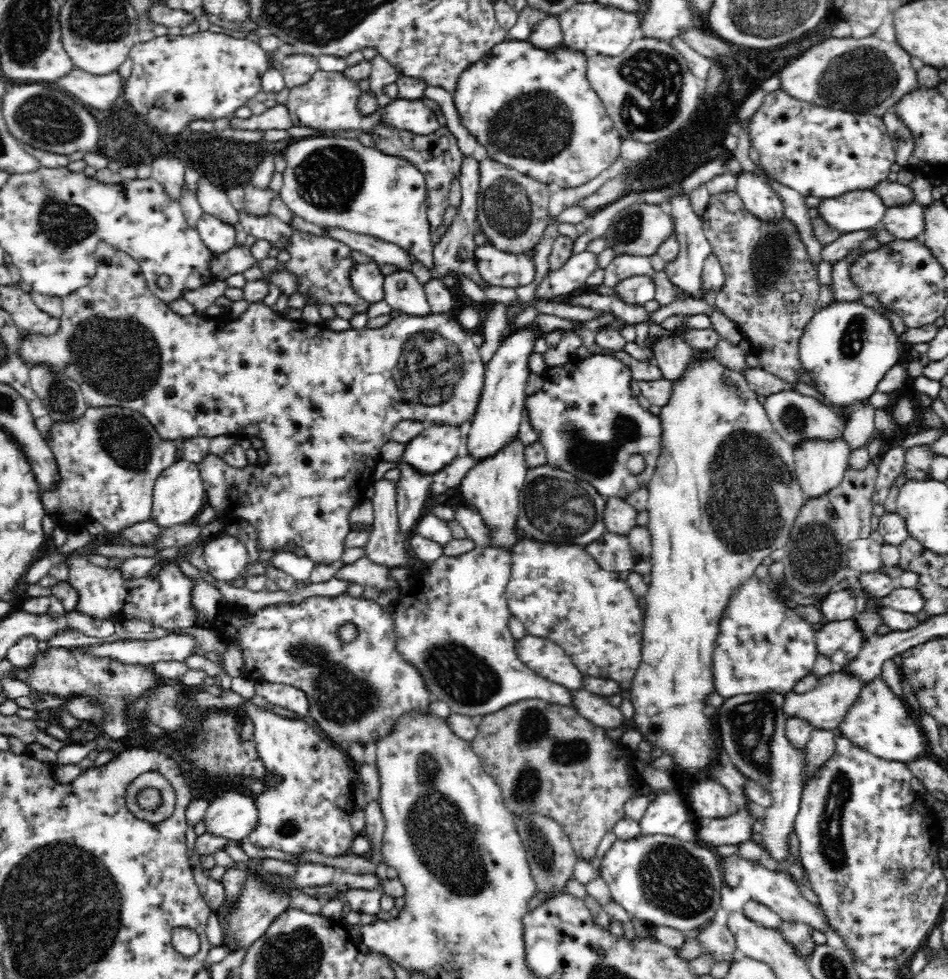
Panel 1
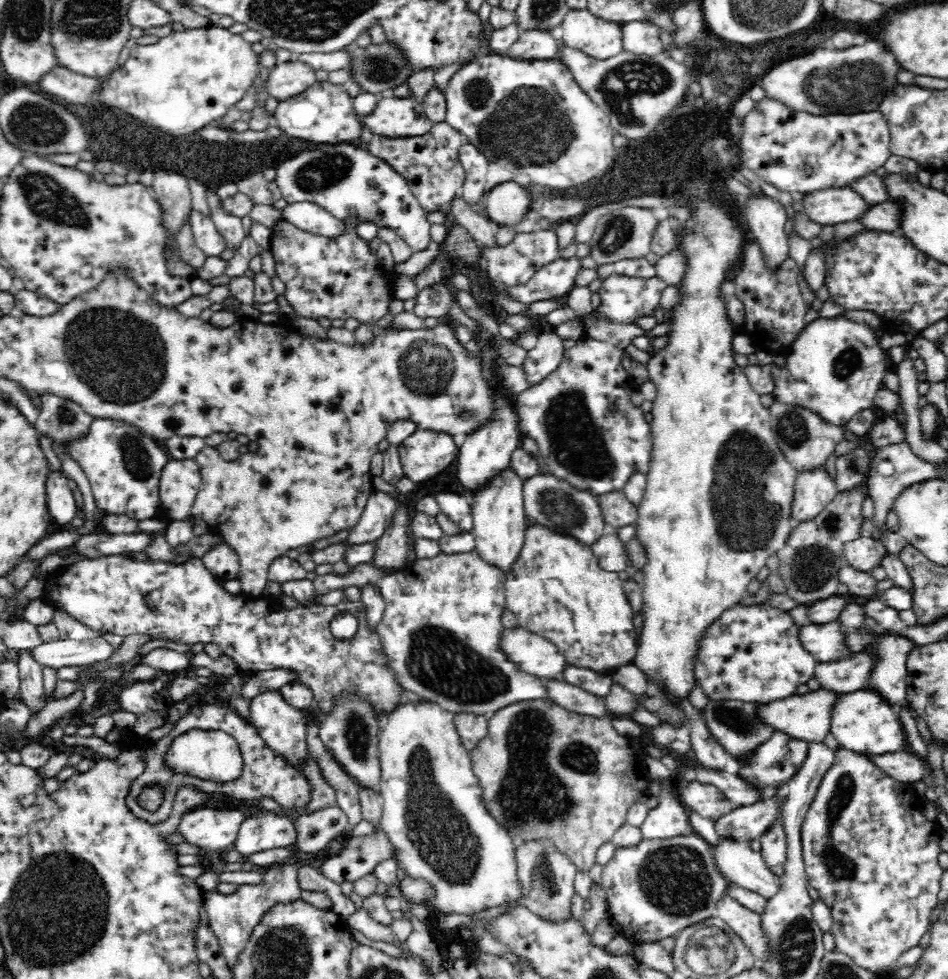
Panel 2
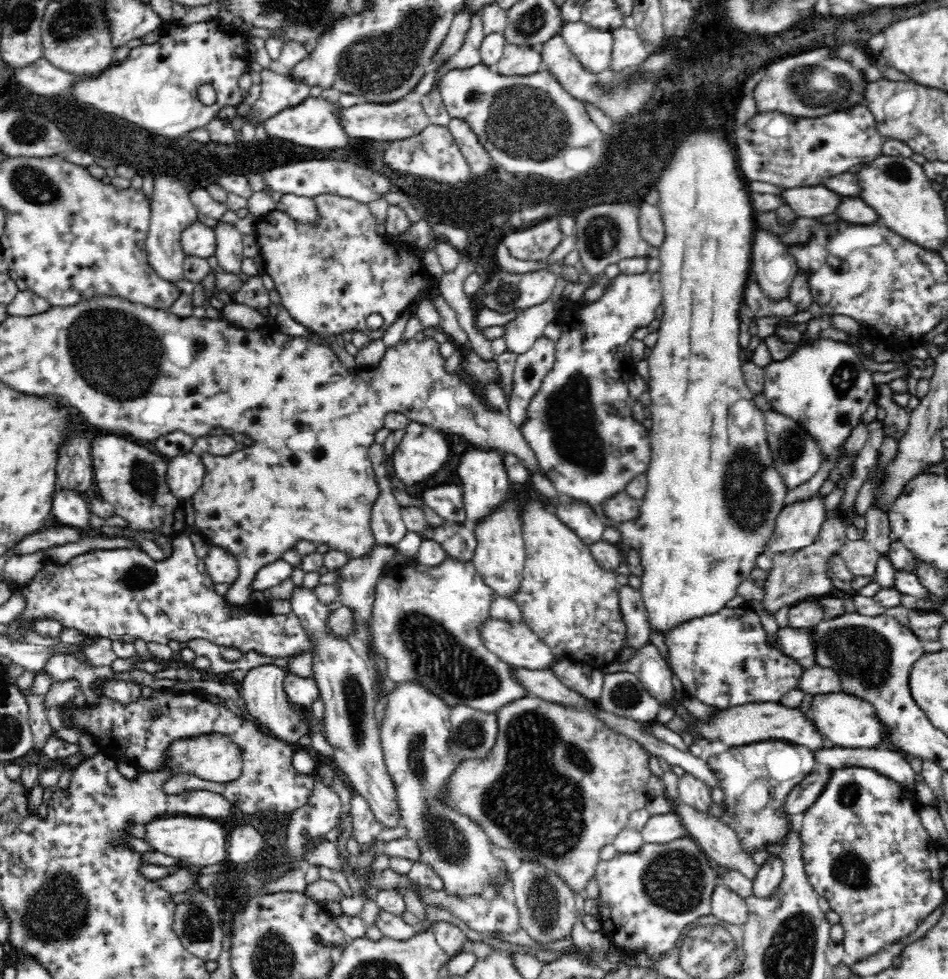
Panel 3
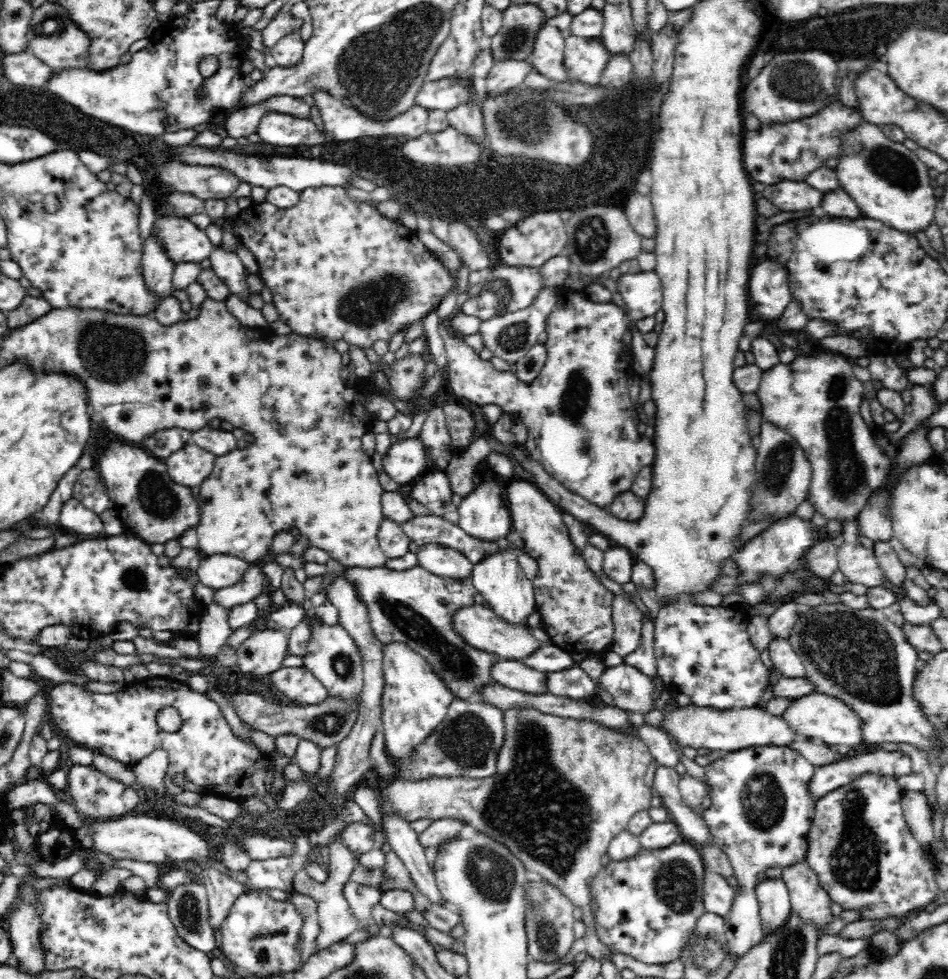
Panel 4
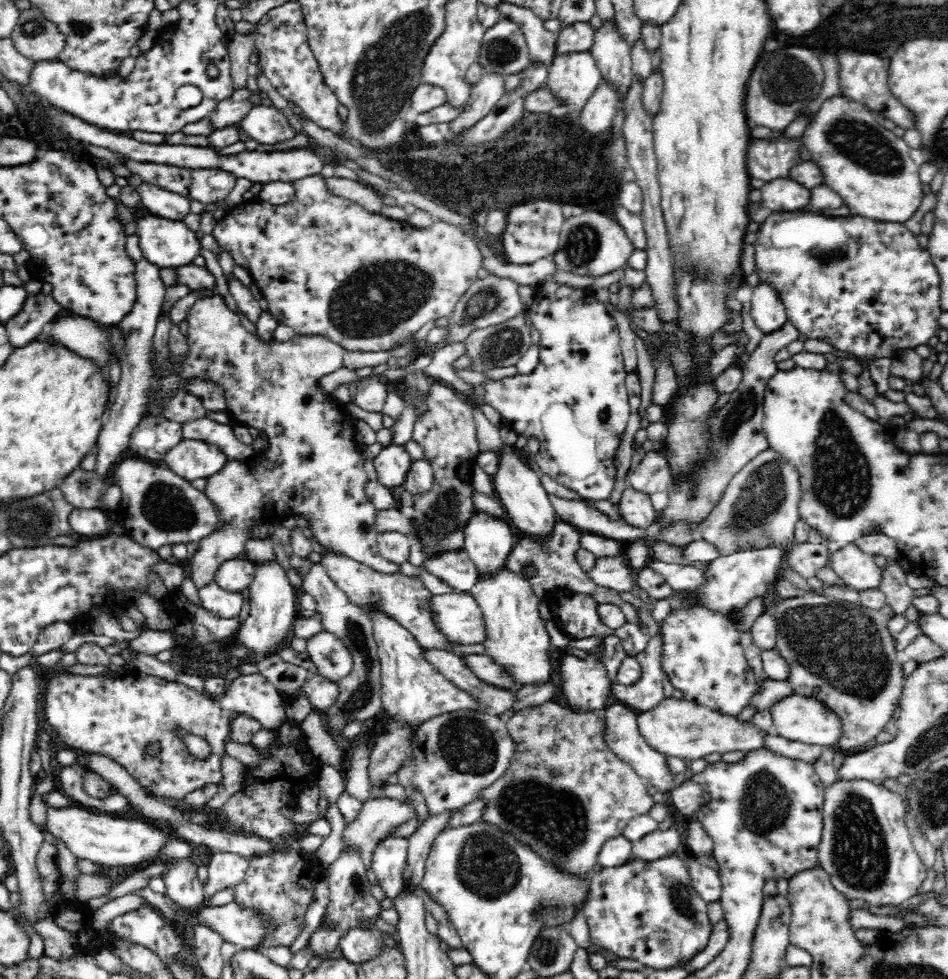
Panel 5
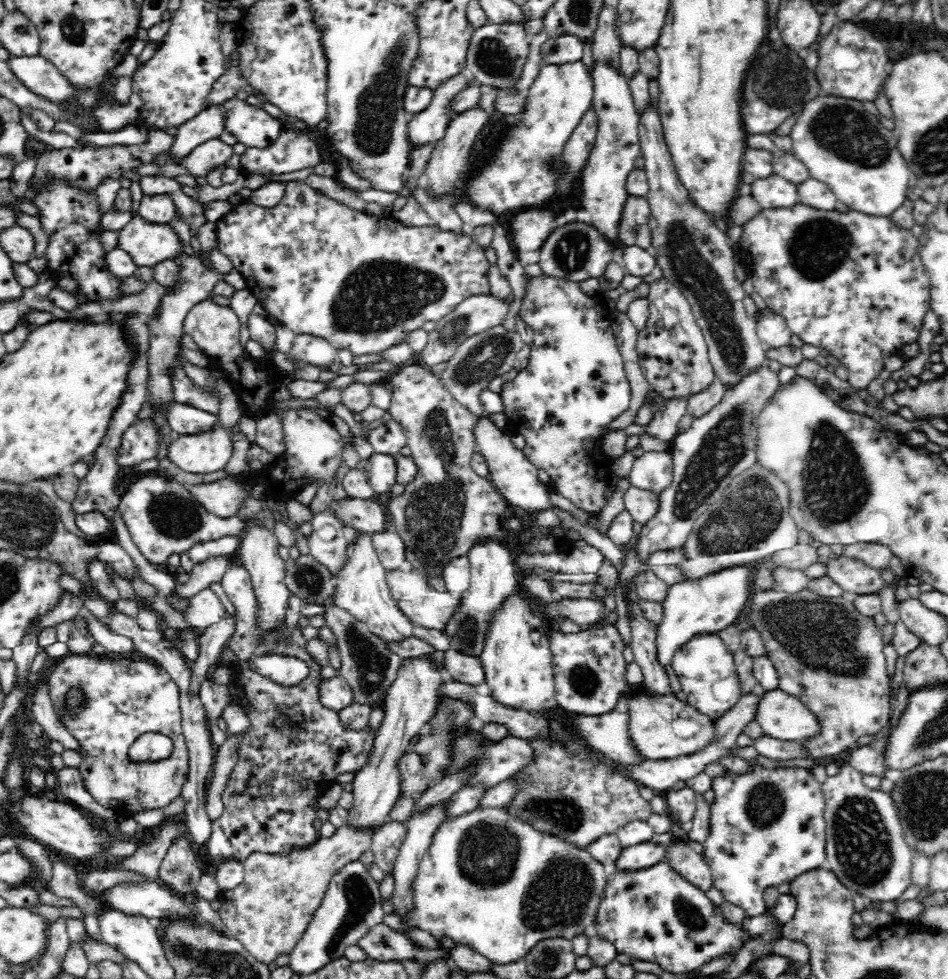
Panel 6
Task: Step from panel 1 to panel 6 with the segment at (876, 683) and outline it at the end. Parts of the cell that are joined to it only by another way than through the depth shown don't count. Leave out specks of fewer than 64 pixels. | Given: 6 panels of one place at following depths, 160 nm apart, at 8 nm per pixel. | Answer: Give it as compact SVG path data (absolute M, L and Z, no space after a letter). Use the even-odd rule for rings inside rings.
M778 688L758 695L753 721L764 735L784 741L800 741L817 733L817 720L799 698Z

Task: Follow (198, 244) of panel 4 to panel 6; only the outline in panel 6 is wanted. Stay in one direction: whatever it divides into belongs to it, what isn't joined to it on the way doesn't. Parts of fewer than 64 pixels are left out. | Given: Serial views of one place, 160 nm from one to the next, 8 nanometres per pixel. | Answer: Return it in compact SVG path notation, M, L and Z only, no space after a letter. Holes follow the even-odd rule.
M134 214L120 230L116 230L115 248L128 254L137 267L151 267L164 259L174 258L184 245L167 224L146 222Z

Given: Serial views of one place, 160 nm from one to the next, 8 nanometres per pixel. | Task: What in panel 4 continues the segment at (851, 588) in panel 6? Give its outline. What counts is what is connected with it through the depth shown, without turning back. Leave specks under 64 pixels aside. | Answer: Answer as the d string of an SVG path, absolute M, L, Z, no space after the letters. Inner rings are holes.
M858 517L848 524L843 524L841 534L845 542L837 546L836 559L838 569L846 580L854 584L862 584L869 589L882 586L885 579L874 552L860 543Z

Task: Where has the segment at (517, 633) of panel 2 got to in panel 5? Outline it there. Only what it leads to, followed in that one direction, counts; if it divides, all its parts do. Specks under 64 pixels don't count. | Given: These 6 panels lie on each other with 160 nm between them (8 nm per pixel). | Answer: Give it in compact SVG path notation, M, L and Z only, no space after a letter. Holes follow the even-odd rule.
M432 593L425 602L432 624L454 644L482 644L486 640L481 608L471 593Z

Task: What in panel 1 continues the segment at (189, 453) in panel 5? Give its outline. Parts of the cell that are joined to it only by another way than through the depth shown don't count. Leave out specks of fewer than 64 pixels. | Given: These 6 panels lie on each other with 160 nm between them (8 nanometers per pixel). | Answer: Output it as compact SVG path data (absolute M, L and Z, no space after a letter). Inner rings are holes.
M182 459L165 468L156 479L153 489L153 520L162 528L192 523L206 506L206 491L199 465Z

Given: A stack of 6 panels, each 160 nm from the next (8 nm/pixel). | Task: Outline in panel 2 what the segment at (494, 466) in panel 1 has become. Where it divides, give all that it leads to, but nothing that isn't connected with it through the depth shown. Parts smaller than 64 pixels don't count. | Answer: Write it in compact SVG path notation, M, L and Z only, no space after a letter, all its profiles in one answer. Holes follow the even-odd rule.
M506 468L484 491L473 495L471 534L475 539L475 551L486 565L496 567L506 578L521 558L525 535L531 524L523 502L523 482L511 468Z

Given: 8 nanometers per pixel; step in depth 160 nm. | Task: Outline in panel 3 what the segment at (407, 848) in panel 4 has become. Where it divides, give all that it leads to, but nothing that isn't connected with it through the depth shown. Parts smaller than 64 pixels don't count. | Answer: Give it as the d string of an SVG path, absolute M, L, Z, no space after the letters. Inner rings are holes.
M298 584L292 592L290 602L293 613L298 617L312 645L311 673L324 702L323 735L333 749L335 764L344 780L351 783L352 788L364 797L376 820L388 828L398 828L402 822L402 811L396 785L385 763L379 727L374 717L373 671L366 666L366 660L354 652L347 638L334 633L328 621L331 610L318 600L312 589Z

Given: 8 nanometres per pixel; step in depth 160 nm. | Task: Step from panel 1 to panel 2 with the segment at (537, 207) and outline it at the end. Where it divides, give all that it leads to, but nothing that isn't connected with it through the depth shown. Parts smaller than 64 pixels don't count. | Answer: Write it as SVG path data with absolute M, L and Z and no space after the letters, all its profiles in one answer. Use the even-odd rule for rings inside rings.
M512 180L492 188L482 203L489 219L504 230L524 220L528 212L533 214L531 202L522 186Z

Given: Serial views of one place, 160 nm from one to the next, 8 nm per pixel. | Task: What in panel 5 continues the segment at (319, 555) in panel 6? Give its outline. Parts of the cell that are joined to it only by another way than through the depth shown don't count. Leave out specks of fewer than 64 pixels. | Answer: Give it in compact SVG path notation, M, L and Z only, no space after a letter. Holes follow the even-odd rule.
M324 547L324 550L320 552L320 565L324 566L324 571L332 582L347 594L351 603L360 608L364 603L376 603L380 609L396 617L405 628L408 628L419 640L421 648L452 650L455 644L440 635L432 624L431 614L425 606L427 598L432 593L420 578L404 576L401 573L393 576L378 573L340 552L335 552L332 547Z

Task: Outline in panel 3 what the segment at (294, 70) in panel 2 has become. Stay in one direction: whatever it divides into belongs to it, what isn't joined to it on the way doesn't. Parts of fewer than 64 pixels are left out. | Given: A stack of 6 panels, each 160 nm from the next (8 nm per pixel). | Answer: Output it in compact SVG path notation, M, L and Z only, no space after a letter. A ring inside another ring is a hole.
M264 69L260 75L262 94L252 104L250 112L242 116L246 124L260 126L278 112L296 108L298 104L310 98L310 87L292 81L288 74L281 75L270 69Z

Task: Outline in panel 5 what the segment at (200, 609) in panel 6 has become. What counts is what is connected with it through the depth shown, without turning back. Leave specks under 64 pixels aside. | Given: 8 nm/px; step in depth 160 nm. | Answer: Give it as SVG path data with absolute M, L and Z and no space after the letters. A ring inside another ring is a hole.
M216 582L198 589L197 598L200 598L200 607L207 610L210 614L213 614L213 616L223 618L223 620L237 618L240 608L242 608L242 604L244 604L242 594L232 594L224 590Z

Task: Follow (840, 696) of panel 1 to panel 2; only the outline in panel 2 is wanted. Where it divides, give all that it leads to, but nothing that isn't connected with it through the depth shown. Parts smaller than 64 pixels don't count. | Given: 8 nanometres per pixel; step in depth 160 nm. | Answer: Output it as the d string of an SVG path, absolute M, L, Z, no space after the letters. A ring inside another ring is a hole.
M819 688L809 692L799 692L788 698L770 701L755 708L755 716L772 728L774 732L783 732L785 736L804 742L823 742L829 732L829 710L838 696L835 692Z

